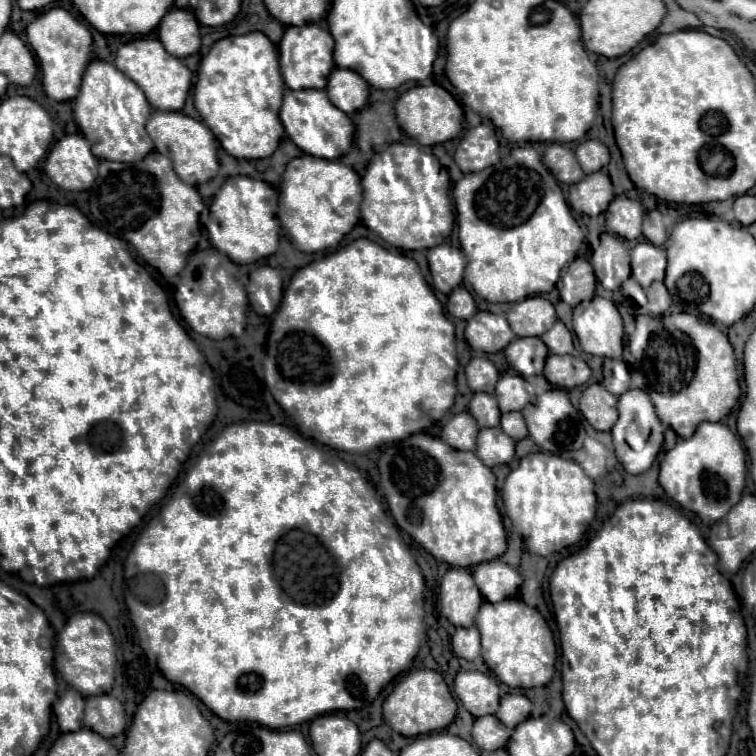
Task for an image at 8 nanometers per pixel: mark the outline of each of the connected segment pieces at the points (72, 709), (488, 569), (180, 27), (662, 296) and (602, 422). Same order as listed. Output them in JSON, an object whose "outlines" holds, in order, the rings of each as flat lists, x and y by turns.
{"outlines":[[[67,690,53,706,61,732,77,732,83,722,85,698,77,690]],[[495,558,493,562,481,562,473,568,473,578,481,594,489,602,501,602,505,598,515,598,521,586,521,574,517,568]],[[171,8,169,14,165,14,165,18,161,20,157,34,165,50,169,50,169,54,173,54,175,58,187,58,199,52,199,22,191,10]],[[653,282,653,286,649,286,649,290,647,290,647,298,649,298,647,310,649,310,651,314,661,316,661,314,665,314,665,312,669,310,669,306,671,306,671,296,669,296,669,292,665,290,665,284,663,284,663,282]],[[591,384,583,390,579,408,595,430,611,430,617,422,617,396,601,384]]]}

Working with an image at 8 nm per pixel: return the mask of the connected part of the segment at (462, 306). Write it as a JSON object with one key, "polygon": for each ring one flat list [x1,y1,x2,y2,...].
{"polygon":[[457,286,457,290,453,290,449,294,449,302,447,302,447,310,451,316,461,318,461,320,469,320,475,314,475,300,471,296,471,292,463,286]]}

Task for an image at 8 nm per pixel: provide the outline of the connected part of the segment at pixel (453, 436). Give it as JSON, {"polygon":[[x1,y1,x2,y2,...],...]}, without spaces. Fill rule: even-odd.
{"polygon":[[469,412,455,414,441,430,441,440,457,450,475,450,479,426]]}

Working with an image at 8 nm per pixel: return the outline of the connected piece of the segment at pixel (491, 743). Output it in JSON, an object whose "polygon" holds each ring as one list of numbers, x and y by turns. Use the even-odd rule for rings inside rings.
{"polygon":[[485,716,475,720,473,740,481,750,505,748,509,736,511,736,511,730,507,726,501,726,501,722,497,722,495,716]]}

